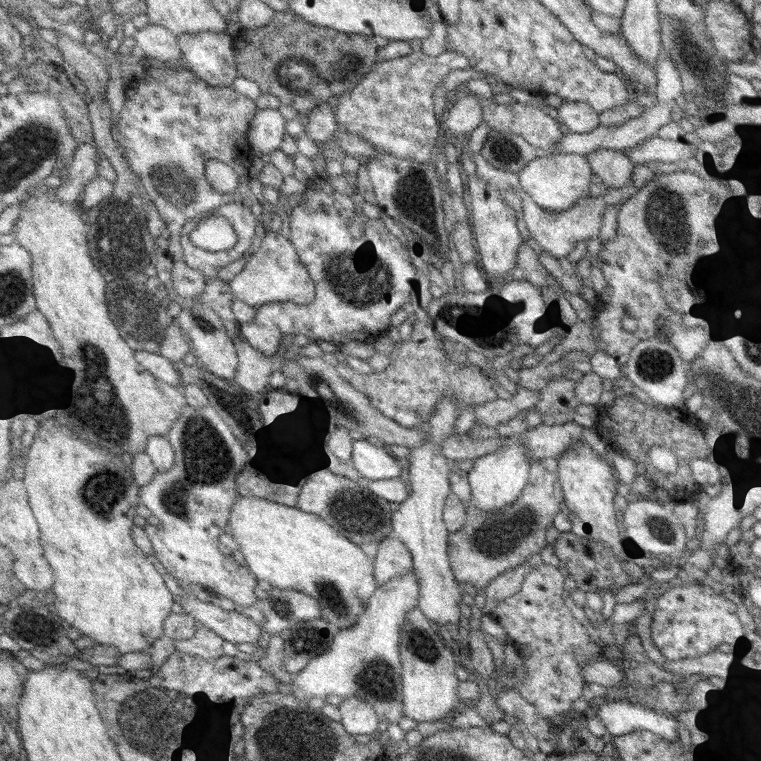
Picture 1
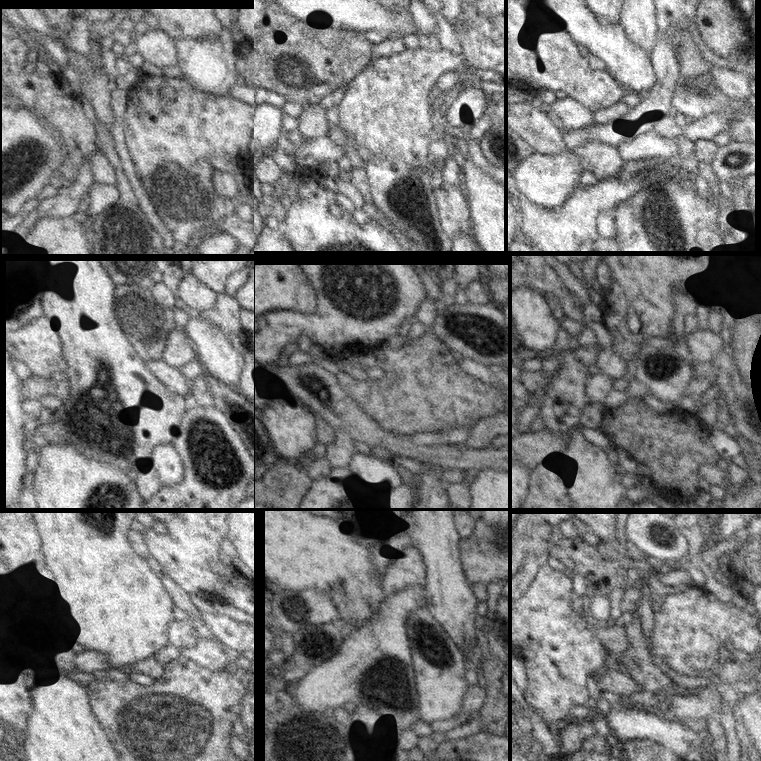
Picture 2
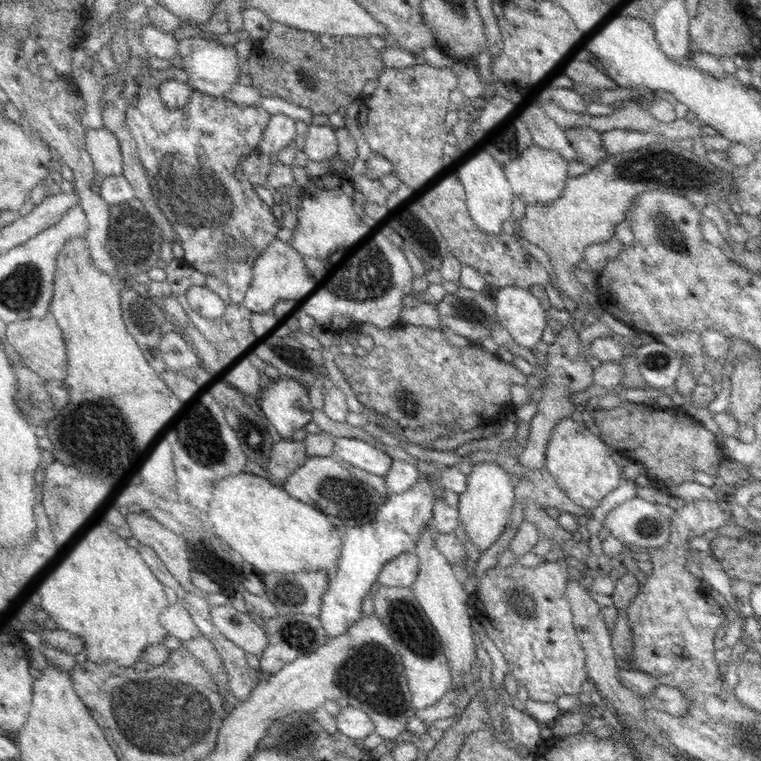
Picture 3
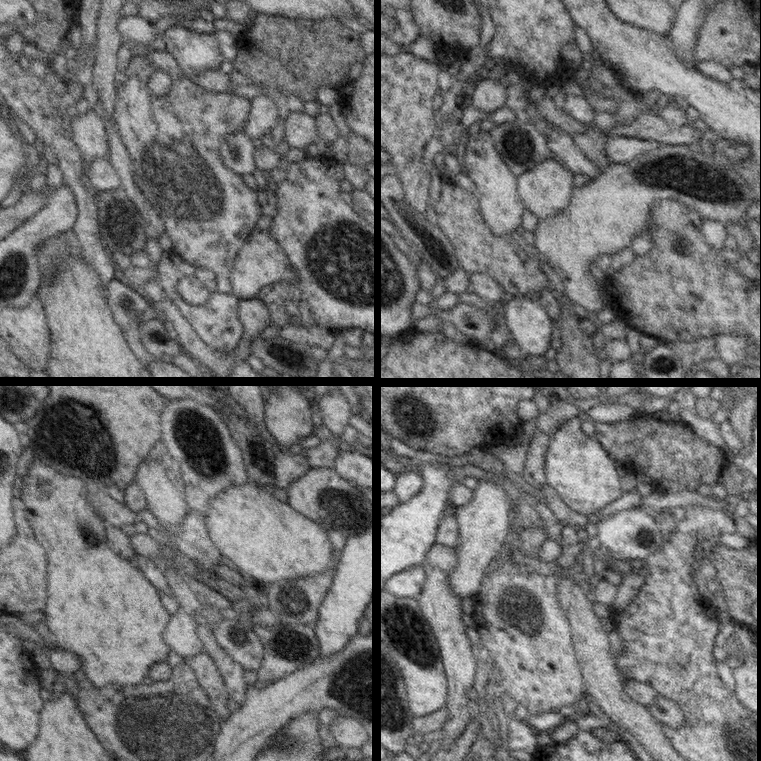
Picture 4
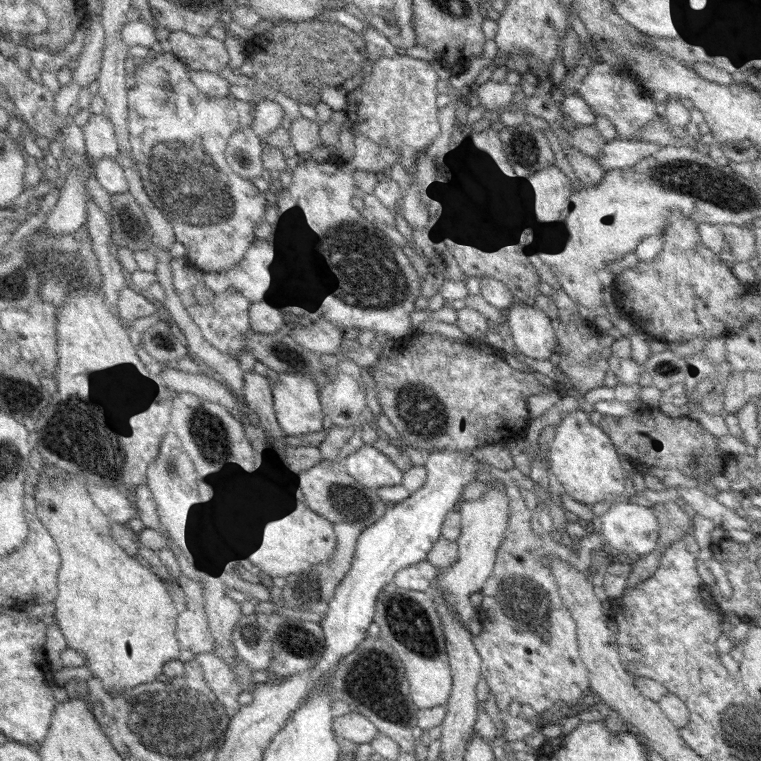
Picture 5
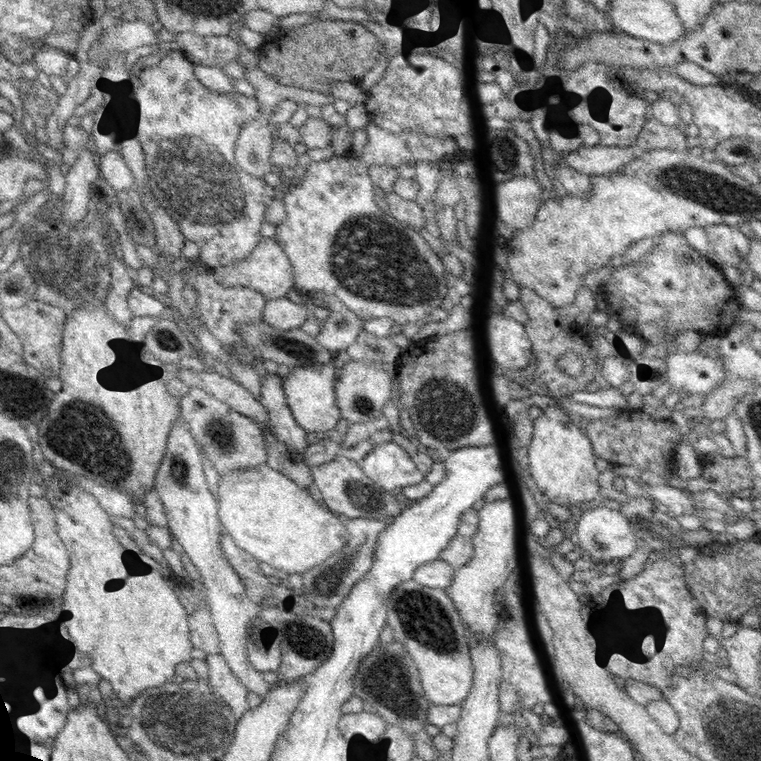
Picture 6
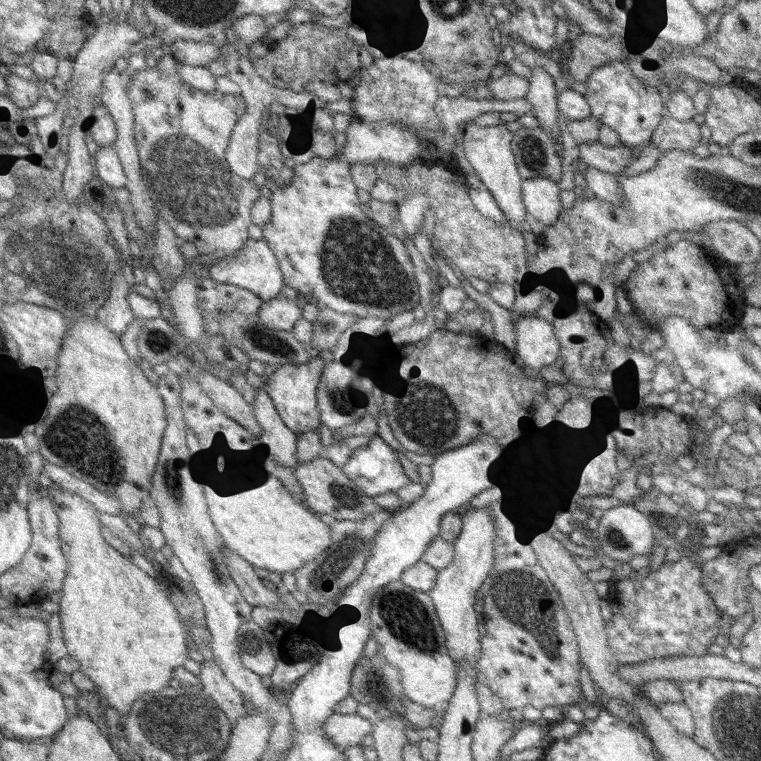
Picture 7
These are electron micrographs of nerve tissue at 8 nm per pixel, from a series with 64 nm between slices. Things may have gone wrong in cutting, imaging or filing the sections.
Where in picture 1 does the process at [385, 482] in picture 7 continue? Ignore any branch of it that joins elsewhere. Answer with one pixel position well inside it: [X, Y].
[374, 464]

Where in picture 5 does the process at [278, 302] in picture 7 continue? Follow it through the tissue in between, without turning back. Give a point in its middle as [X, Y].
[266, 317]

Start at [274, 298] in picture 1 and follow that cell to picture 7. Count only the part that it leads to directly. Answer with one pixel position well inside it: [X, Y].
[256, 267]

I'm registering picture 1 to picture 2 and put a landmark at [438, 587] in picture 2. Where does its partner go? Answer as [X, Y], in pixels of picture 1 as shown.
[428, 583]

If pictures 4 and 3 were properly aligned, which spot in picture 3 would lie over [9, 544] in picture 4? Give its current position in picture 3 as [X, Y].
[33, 554]

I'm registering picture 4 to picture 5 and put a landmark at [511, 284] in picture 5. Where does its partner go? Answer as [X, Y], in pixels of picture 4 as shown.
[510, 281]

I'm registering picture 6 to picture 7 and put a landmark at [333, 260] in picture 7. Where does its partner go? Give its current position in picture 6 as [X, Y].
[349, 258]

